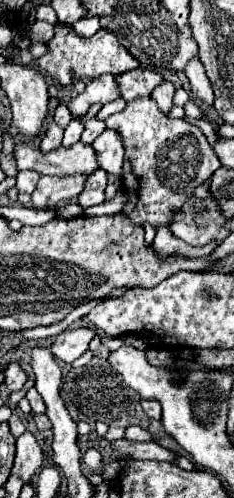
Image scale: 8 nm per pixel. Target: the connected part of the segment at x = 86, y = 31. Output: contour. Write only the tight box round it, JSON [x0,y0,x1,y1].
[72,16,100,38]

